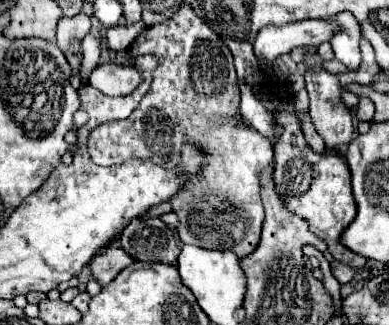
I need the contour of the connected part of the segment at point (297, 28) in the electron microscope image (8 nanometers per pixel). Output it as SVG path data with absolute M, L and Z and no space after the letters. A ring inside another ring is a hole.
M307 19L307 21L297 21L297 23L285 23L281 27L277 25L265 25L257 37L253 39L253 51L257 59L263 61L275 61L281 55L289 55L293 47L301 47L301 45L321 45L325 41L329 41L333 35L333 21L331 19Z

